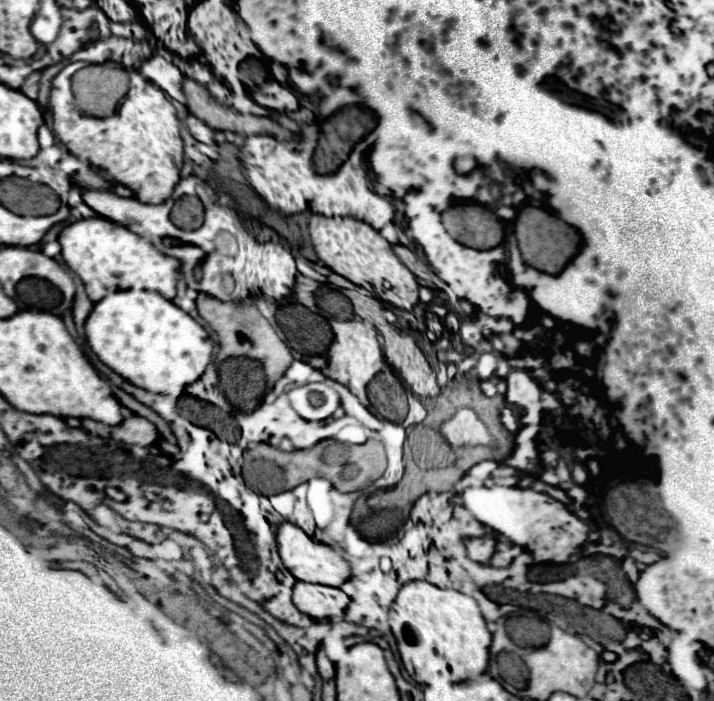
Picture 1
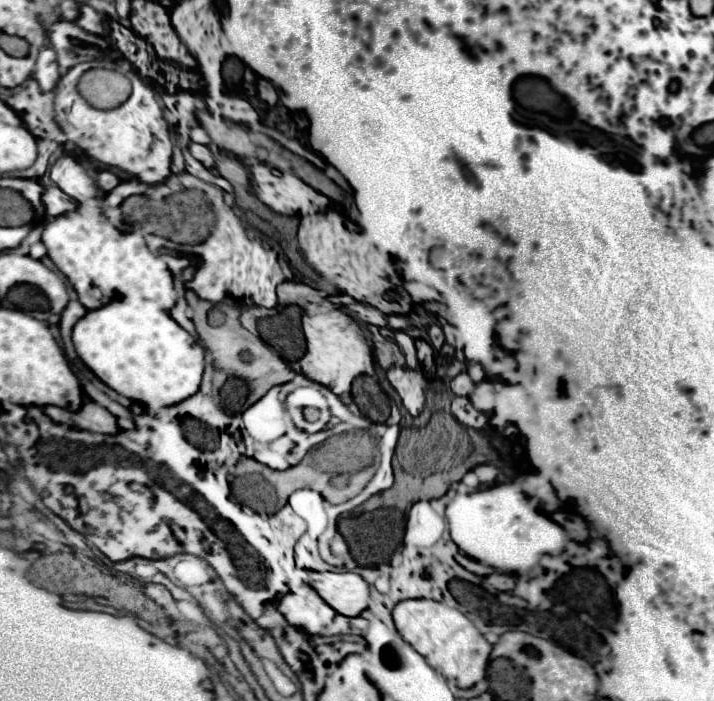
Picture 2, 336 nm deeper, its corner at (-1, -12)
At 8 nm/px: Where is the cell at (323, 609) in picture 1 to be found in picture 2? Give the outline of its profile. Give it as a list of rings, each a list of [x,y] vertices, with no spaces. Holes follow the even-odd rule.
[[[303,586],[301,594],[285,594],[279,602],[279,612],[291,626],[305,632],[319,632],[337,614],[311,586]]]

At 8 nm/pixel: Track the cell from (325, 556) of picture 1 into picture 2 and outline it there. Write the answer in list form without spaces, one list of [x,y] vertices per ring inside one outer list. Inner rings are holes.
[[[301,570],[299,578],[311,588],[317,590],[317,594],[337,612],[349,618],[359,616],[363,610],[369,608],[369,584],[355,572],[313,572]]]

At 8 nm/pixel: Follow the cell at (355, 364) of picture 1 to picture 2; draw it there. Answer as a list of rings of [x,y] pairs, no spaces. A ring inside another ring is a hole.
[[[303,306],[301,316],[303,316],[301,322],[303,322],[303,334],[307,340],[307,352],[299,362],[290,364],[291,368],[296,373],[303,372],[313,382],[327,386],[345,404],[349,404],[351,402],[351,382],[363,372],[373,372],[373,358],[371,358],[369,344],[361,336],[357,322],[339,310],[305,314],[305,306]]]

